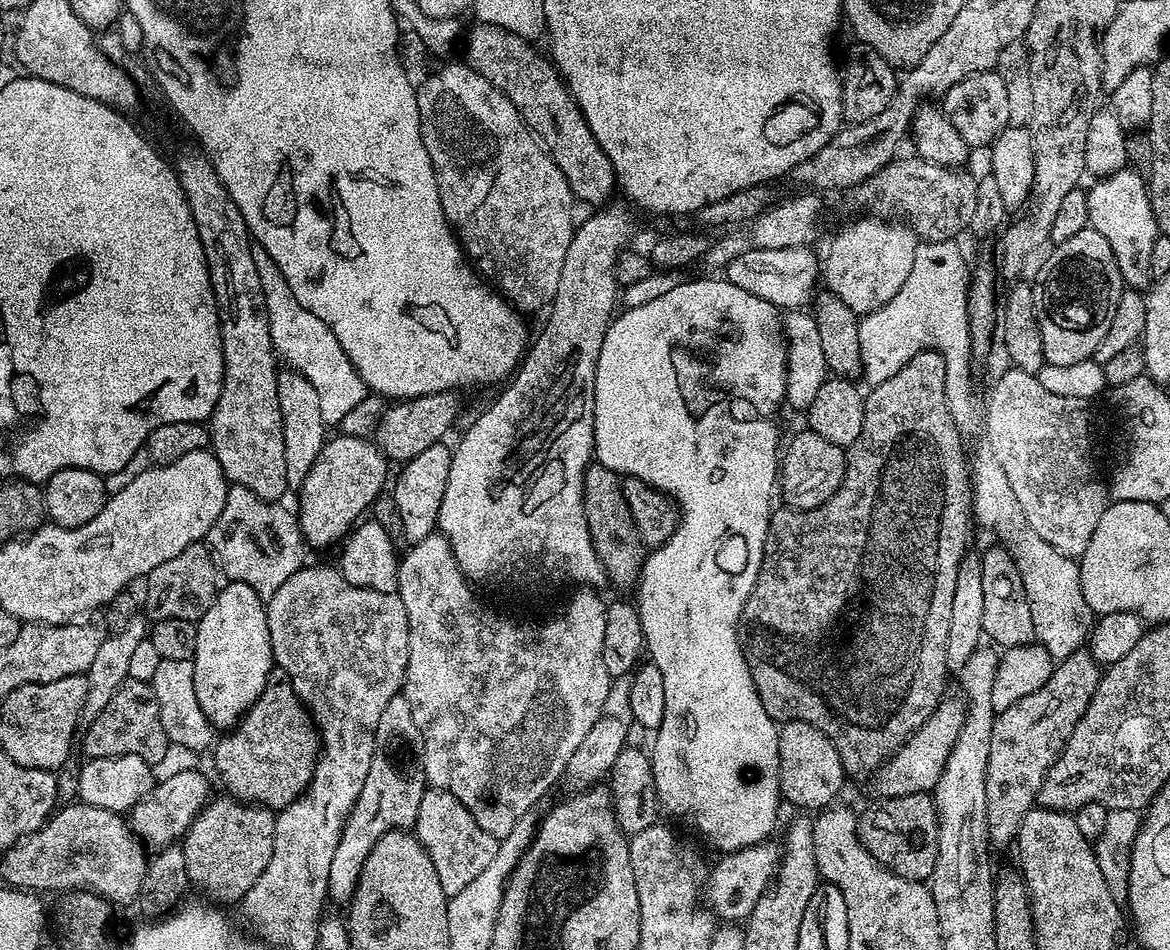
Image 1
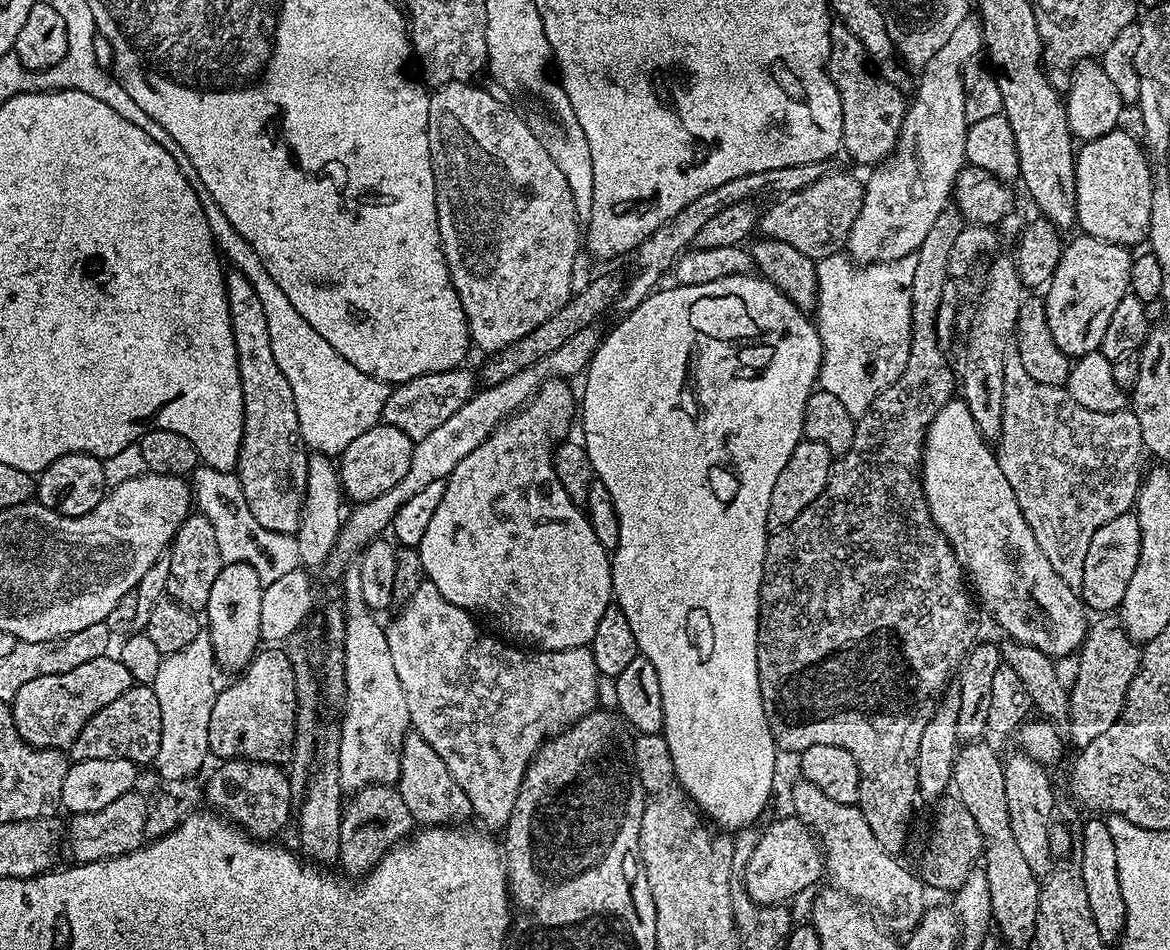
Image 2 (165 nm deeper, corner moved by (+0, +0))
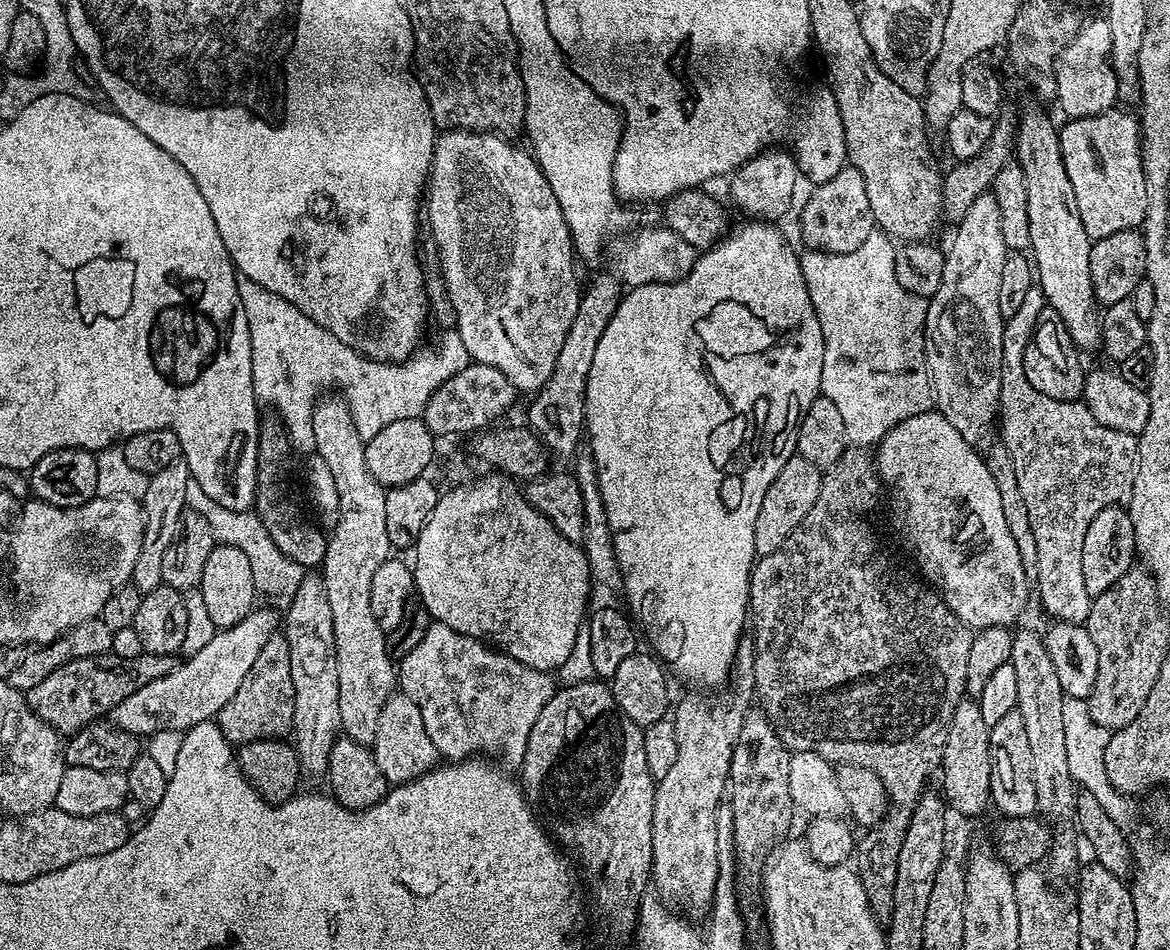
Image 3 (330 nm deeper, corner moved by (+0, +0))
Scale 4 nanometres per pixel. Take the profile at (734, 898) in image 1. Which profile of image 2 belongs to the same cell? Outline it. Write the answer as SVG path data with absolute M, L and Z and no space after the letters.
M787 815L760 832L758 846L754 846L754 854L750 854L750 862L746 862L742 873L746 894L759 904L784 904L791 896L814 887L825 875L820 841L796 815Z

